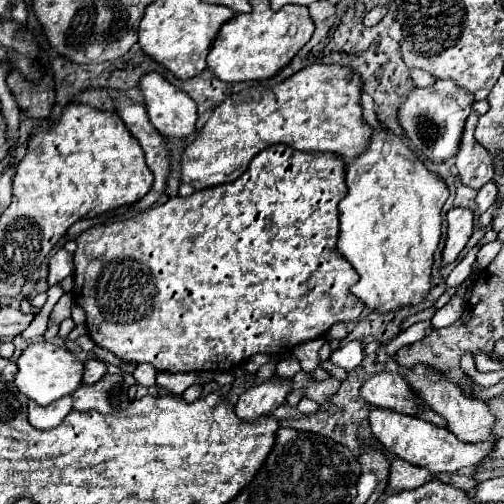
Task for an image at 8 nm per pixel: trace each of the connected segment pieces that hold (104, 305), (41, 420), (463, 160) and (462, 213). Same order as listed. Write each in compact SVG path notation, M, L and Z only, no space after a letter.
M271 145L263 153L259 153L249 169L233 183L217 185L213 189L203 189L193 193L191 197L173 197L165 205L157 205L145 211L139 211L131 217L97 223L83 231L77 241L75 251L75 287L73 299L79 307L83 307L87 321L87 335L103 349L113 351L119 359L129 363L151 363L157 371L171 373L191 373L191 371L211 371L225 373L239 365L243 365L249 357L257 353L267 355L287 355L301 341L323 337L335 323L355 321L365 309L351 293L349 287L359 281L355 269L343 255L337 253L335 239L339 231L339 215L337 205L347 193L345 187L345 163L335 153L307 153L295 151L287 145Z
M71 397L57 399L47 407L41 407L35 401L29 401L29 421L35 429L53 429L55 425L59 425L59 421L63 421L63 417L71 409L73 409Z
M474 111L467 118L459 151L455 155L455 159L457 159L455 165L457 165L461 183L465 183L473 189L481 189L495 175L493 165L491 165L491 153L474 138L478 119L479 116Z
M453 207L447 211L447 243L443 249L443 265L449 265L459 257L473 235L473 225L475 221L471 209Z

